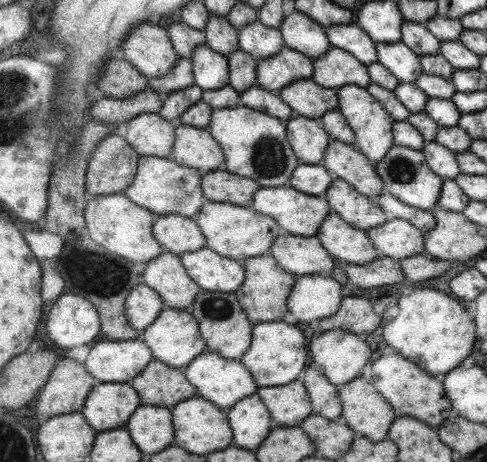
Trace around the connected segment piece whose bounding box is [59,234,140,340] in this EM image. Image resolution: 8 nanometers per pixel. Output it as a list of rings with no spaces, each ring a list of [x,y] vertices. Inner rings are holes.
[[[87,234],[75,240],[65,241],[59,256],[59,274],[65,280],[65,292],[73,292],[95,305],[100,318],[100,332],[111,340],[131,340],[138,333],[127,322],[124,313],[124,300],[127,293],[137,284],[137,272],[129,260],[108,252],[93,242]],[[83,254],[83,256],[81,256]]]

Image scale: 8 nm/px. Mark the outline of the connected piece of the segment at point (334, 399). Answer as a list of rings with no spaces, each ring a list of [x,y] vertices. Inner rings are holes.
[[[310,364],[305,368],[303,384],[312,412],[332,421],[340,421],[341,403],[338,386],[329,383],[319,367]]]

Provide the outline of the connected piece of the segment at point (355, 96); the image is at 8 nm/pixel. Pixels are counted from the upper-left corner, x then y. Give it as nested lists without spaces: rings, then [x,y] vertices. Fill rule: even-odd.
[[[345,84],[336,89],[338,105],[336,110],[343,116],[349,129],[354,134],[354,144],[352,148],[370,160],[372,164],[379,162],[389,148],[393,145],[391,116],[382,108],[381,103],[377,102],[366,88],[355,86],[355,84]]]

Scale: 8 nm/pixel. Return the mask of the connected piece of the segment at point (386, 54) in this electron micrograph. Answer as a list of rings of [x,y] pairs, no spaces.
[[[401,41],[375,43],[377,62],[382,64],[399,83],[414,83],[422,73],[419,56]]]

